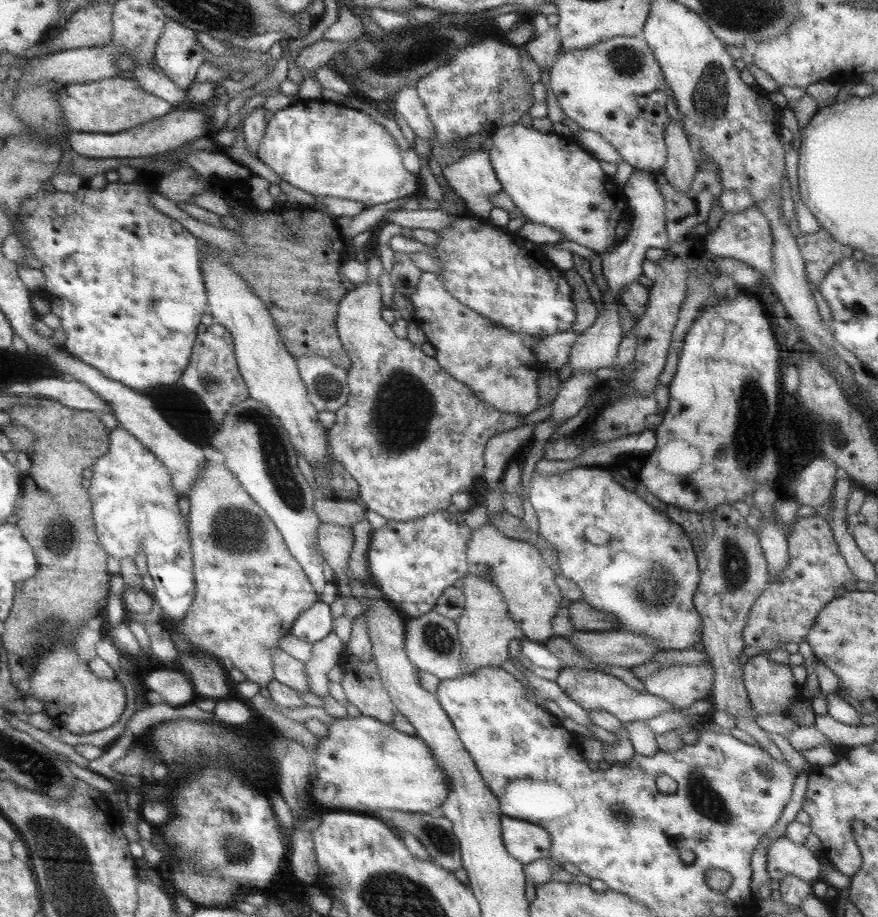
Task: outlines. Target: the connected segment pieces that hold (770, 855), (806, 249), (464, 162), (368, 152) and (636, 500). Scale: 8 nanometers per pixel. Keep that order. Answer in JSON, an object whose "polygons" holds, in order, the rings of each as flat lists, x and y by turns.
{"polygons":[[[781,835,775,842,771,841,766,848,765,868,770,880,781,880,792,874,806,882,815,883,821,880,820,862,802,844,792,843,785,835]],[[820,226,813,234,800,234,796,238,796,245,804,263,806,279,818,286,831,267,844,257,852,256,852,248,843,246]],[[475,151,467,153,453,164,441,168,442,176,450,188,461,198,461,208,464,208,468,214,473,214,475,217,487,217,491,208,494,207,490,198,502,190,490,162,488,151]],[[297,100,290,105,284,107,282,110,277,110,275,115,265,124,265,132,263,138,260,138,260,145,258,148,258,159,266,164,279,178,295,188,299,188,306,194,312,194,313,196,332,196,333,198,344,198,345,200,354,200,360,202,365,207,375,206,375,204,385,204,395,198,403,198,403,196,412,197,417,190,422,190,421,185,417,184,417,176,415,173,411,173,403,168,401,163,402,151,399,149,397,142,393,139,393,136,387,132,378,119,375,116,367,116,358,110,348,108,344,104,338,104,337,102,331,102,327,100]],[[586,466,572,467,559,474,535,475,529,481,529,502,537,514,539,523,538,534,548,543,551,543,558,552,561,575,572,580,580,591,580,601,596,608,597,610,608,612,616,620,616,628,620,631,638,632,647,635,652,643,656,644,658,650,673,649,683,650,691,647,695,642,700,642,701,638,701,619,693,606,693,594,697,589,700,572,694,550,690,540,685,535,679,524,673,523,664,513,657,512,648,504,645,504,634,491,628,492,613,480,611,472,604,471,602,467]]]}

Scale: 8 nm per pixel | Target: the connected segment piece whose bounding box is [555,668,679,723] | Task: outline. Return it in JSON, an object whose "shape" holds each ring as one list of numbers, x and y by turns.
{"shape":[[567,668,559,670,555,682,559,688,581,706,583,710,604,710,616,716,621,723,634,720,647,721,665,711,679,712,679,708,649,693,641,693,625,685,621,679,605,674,602,671,585,670,583,668]]}

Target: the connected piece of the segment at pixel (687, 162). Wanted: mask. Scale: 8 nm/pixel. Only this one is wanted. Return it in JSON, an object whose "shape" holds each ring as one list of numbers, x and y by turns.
{"shape":[[667,116,664,141,667,147,667,160,660,178,675,190,687,192,698,166,697,151,693,149,692,142,682,125,679,122,673,123,669,116]]}

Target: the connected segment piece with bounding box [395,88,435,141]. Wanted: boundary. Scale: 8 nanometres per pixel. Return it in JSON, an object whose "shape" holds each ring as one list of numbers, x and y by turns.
{"shape":[[401,88,395,96,395,110,414,132,414,136,429,141,435,136,435,127,431,126,424,104,417,96,413,88]]}

